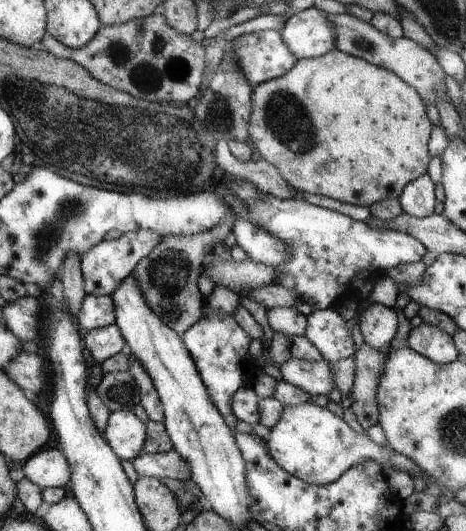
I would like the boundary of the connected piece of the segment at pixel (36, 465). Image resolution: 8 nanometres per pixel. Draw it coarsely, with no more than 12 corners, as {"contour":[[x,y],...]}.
{"contour":[[58,445],[20,465],[24,478],[44,488],[70,485],[71,467]]}

